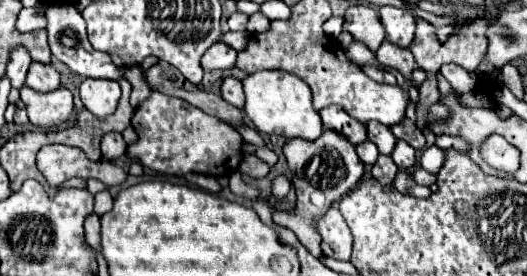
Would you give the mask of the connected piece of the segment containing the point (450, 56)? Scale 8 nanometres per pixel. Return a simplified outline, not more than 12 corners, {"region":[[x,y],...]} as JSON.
{"region":[[487,17],[459,25],[439,41],[417,19],[409,45],[417,65],[435,75],[457,63],[475,73],[487,55]]}

